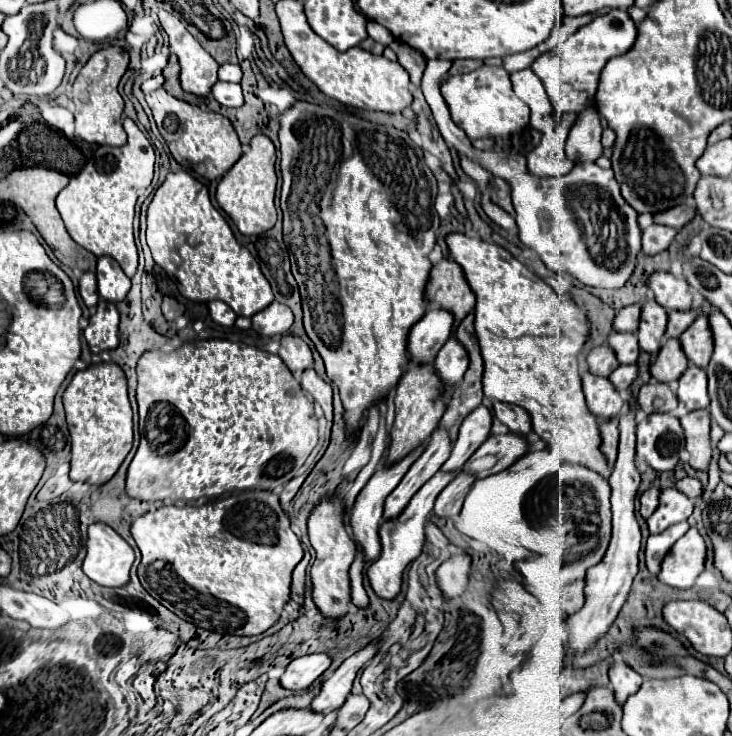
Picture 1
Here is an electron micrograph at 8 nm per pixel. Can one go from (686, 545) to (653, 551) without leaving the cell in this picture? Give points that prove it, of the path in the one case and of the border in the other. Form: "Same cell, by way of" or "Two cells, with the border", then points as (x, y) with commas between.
Two cells, with the border (658, 576), (660, 565), (668, 551), (671, 550), (681, 536), (687, 533), (690, 526)

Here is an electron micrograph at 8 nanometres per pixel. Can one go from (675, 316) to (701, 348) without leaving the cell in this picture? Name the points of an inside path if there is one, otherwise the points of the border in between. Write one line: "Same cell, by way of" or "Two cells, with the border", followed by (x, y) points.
Two cells, with the border (679, 339), (679, 336), (698, 318), (700, 312)

